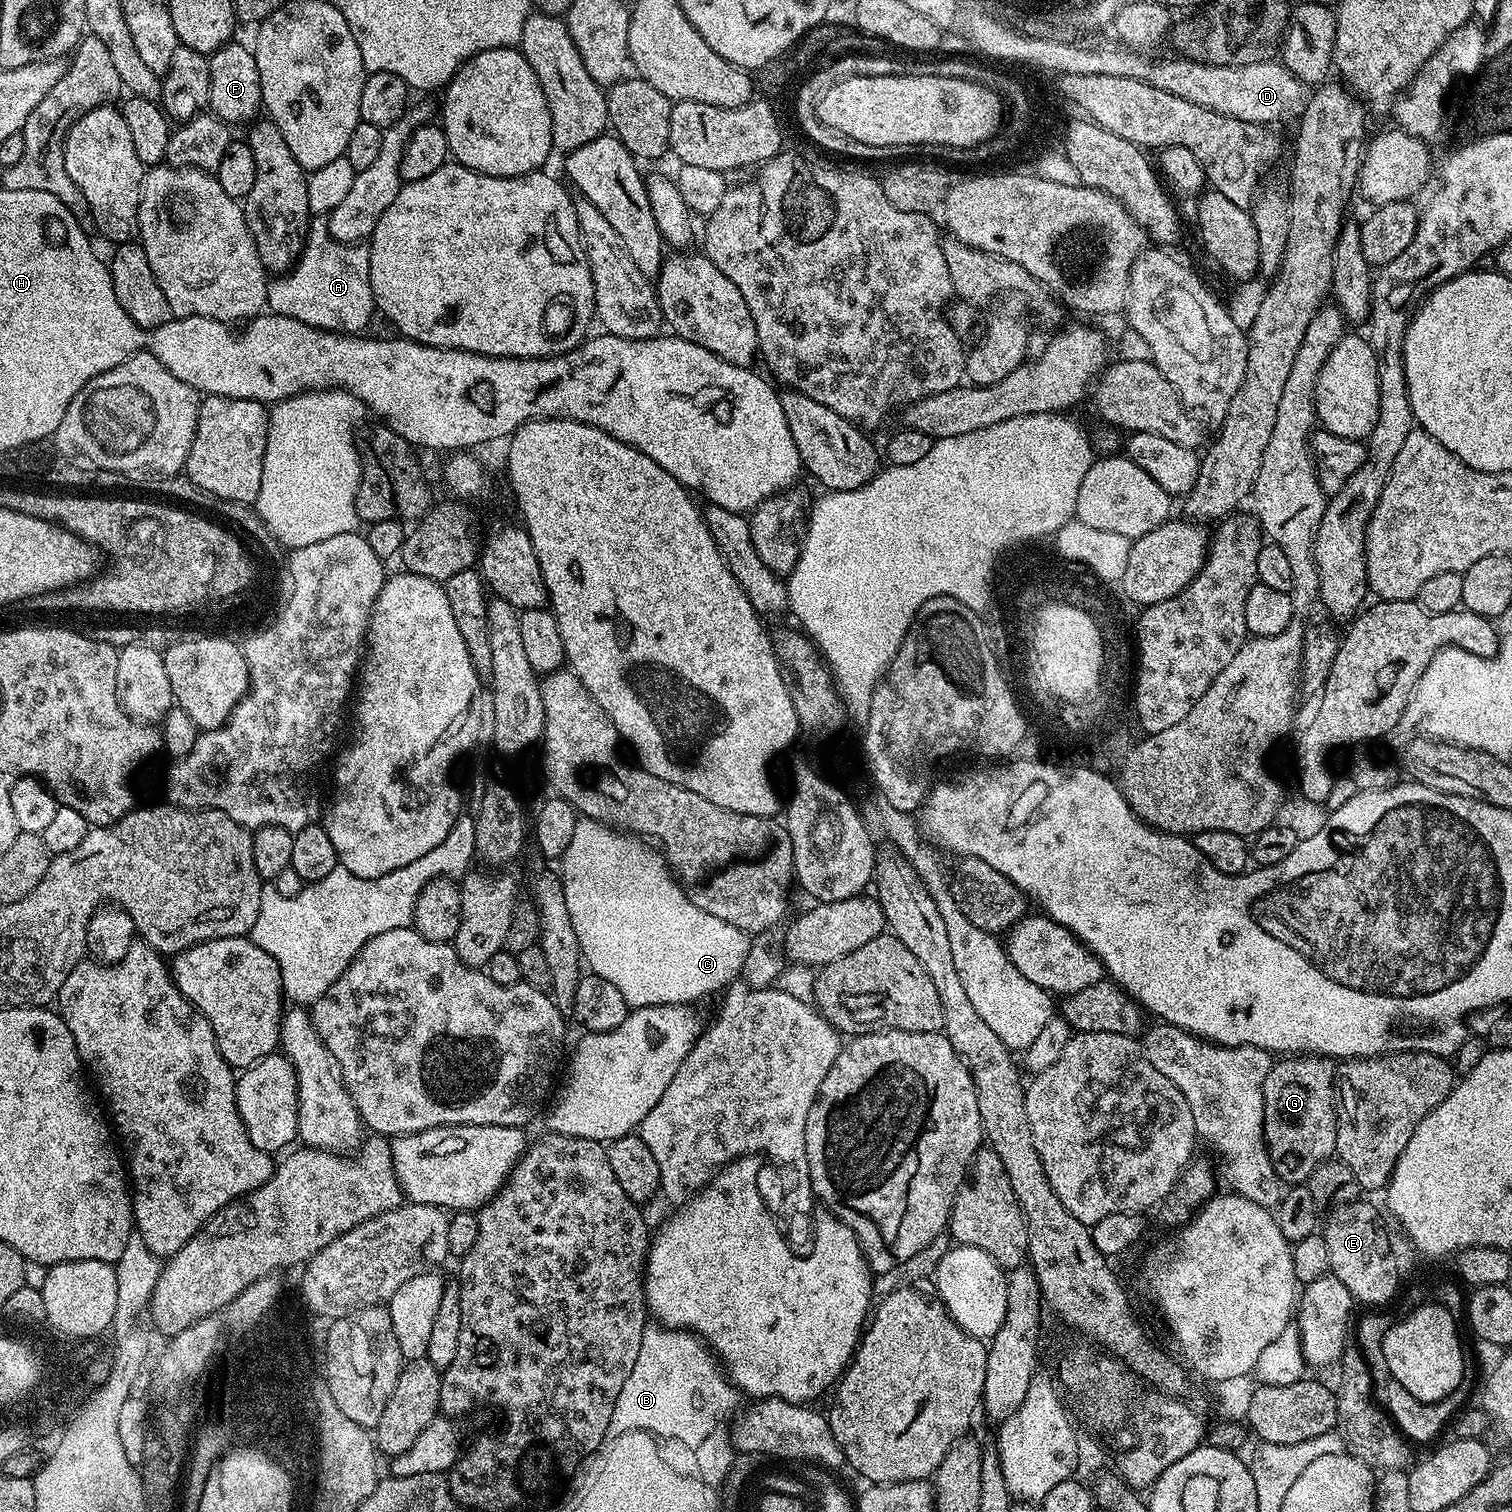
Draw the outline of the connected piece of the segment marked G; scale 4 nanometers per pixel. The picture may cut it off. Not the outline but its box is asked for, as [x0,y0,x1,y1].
[1264,1054,1338,1185]

